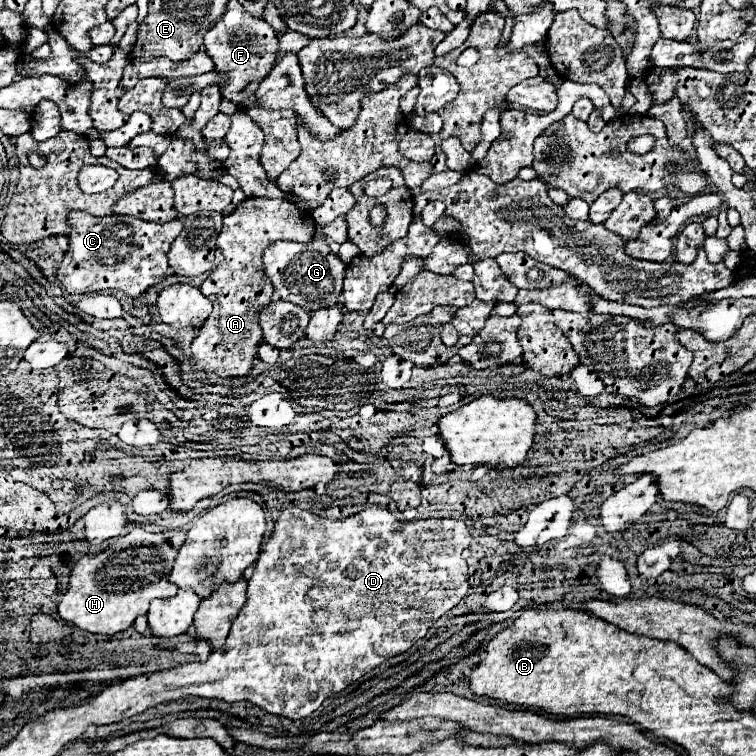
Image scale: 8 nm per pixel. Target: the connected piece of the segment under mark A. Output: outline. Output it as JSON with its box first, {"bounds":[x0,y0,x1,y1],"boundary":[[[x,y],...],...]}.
{"bounds":[191,198,313,376],"boundary":[[[247,198],[241,202],[229,216],[223,218],[223,228],[217,236],[217,248],[223,252],[223,264],[219,264],[209,278],[201,284],[201,292],[213,298],[213,312],[203,322],[199,336],[191,344],[193,364],[197,370],[205,372],[217,372],[219,376],[245,376],[249,374],[253,360],[257,358],[257,344],[263,340],[257,312],[263,308],[263,304],[271,302],[273,286],[269,278],[263,274],[261,264],[261,252],[275,240],[295,240],[295,242],[307,242],[313,236],[313,218],[305,212],[295,208],[289,200],[267,200],[267,198]]]}

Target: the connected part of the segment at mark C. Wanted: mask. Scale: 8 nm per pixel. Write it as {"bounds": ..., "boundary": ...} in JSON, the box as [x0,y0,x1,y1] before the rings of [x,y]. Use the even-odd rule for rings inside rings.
{"bounds":[57,212,183,296],"boundary":[[[71,212],[69,250],[57,270],[57,278],[71,294],[91,294],[99,290],[119,288],[127,296],[141,296],[151,286],[165,280],[169,274],[167,252],[171,242],[183,230],[179,218],[165,224],[143,222],[125,214],[113,214],[109,218],[95,218],[87,212]]]}

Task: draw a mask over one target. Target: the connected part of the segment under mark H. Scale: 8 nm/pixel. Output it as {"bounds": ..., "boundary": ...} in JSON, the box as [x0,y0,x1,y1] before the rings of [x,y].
{"bounds":[59,530,179,634],"boundary":[[[133,530],[129,548],[107,548],[97,554],[83,554],[69,574],[69,588],[61,596],[59,616],[73,622],[81,630],[97,634],[117,634],[127,630],[139,614],[147,614],[149,602],[155,598],[175,596],[179,588],[169,582],[177,550],[163,538],[163,534]]]}

